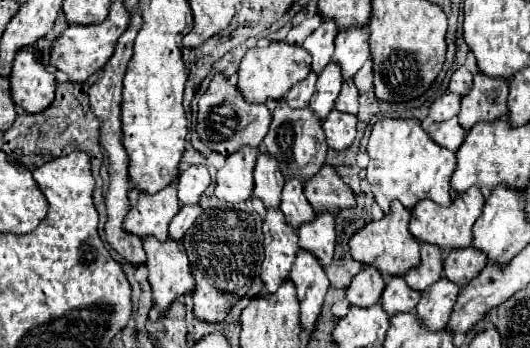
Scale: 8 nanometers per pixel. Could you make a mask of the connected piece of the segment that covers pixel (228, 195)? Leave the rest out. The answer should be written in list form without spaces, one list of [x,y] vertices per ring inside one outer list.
[[[243,147],[235,155],[229,155],[225,165],[217,171],[215,197],[227,203],[241,203],[251,197],[253,169],[259,157],[259,149]]]

